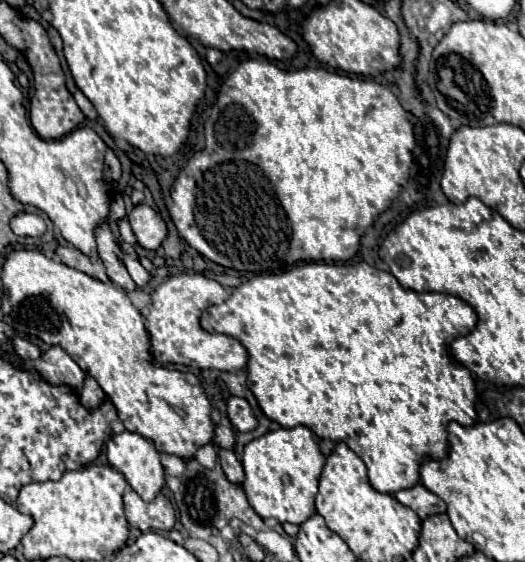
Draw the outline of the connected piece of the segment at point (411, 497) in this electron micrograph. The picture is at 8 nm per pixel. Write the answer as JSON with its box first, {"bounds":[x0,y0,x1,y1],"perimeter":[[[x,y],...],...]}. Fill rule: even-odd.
{"bounds":[394,483,446,519],"perimeter":[[[418,483],[412,489],[398,491],[394,497],[402,505],[410,507],[420,519],[426,519],[430,515],[438,515],[438,513],[444,513],[446,511],[446,503],[438,495],[434,495],[432,491],[428,491],[422,483]],[[438,499],[440,499],[440,507],[438,507]]]}

